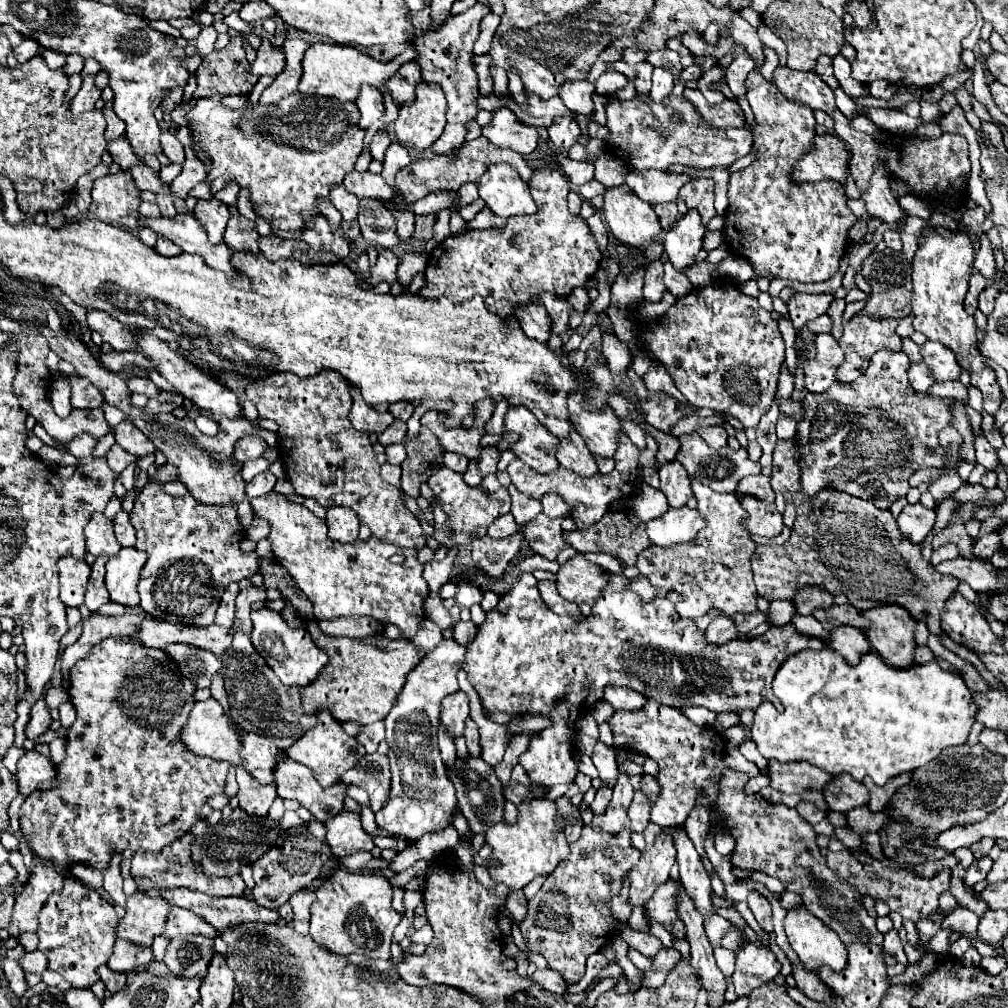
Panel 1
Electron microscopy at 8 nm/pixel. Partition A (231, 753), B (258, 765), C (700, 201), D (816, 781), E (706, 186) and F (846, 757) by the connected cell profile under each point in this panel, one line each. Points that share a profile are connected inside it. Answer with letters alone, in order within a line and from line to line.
A
B
C E
D
F

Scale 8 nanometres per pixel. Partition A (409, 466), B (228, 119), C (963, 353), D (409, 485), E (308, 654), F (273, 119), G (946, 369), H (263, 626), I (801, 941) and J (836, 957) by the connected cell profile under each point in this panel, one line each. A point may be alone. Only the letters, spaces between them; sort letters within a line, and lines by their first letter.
A D
B F
C
E H
G
I J

